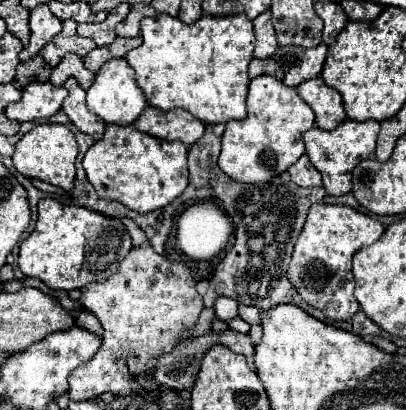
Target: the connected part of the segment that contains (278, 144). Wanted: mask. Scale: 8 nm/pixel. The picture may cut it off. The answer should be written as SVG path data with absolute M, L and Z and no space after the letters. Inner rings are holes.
M258 76L250 82L250 92L248 92L248 116L244 120L230 120L226 124L226 130L222 134L222 152L218 158L218 166L226 176L238 182L246 184L256 184L256 182L268 182L274 176L280 176L288 166L294 164L304 154L304 142L302 134L314 126L314 112L304 104L304 100L298 96L294 88L288 88L282 80L274 76Z

